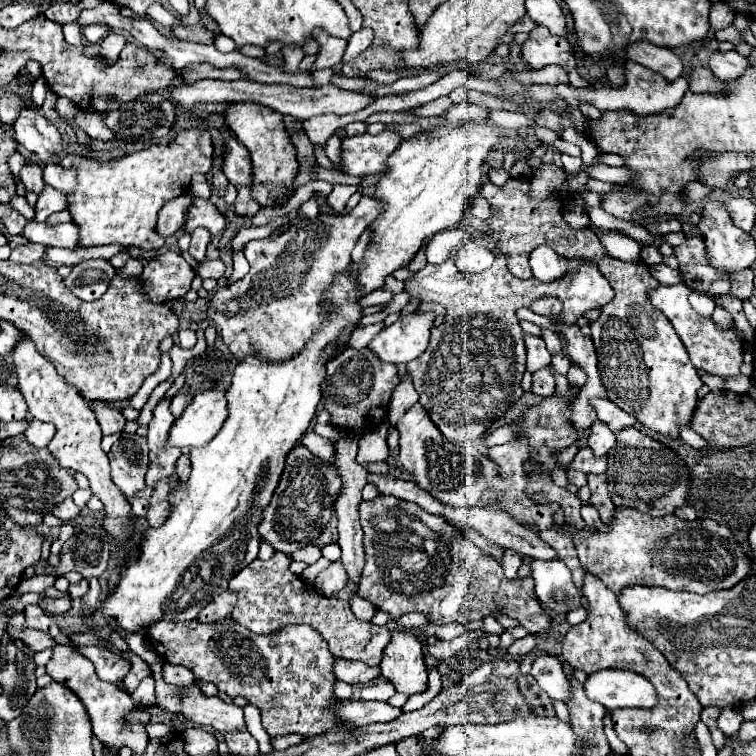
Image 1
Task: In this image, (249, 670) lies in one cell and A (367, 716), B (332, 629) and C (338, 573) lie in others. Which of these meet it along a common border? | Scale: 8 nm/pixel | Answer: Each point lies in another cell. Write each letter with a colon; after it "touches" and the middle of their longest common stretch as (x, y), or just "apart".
A: touches (338, 714)
B: touches (282, 629)
C: apart

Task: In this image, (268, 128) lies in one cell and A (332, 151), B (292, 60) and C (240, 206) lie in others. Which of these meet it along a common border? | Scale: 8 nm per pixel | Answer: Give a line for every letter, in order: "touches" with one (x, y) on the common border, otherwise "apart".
A: apart
B: apart
C: touches (254, 200)

